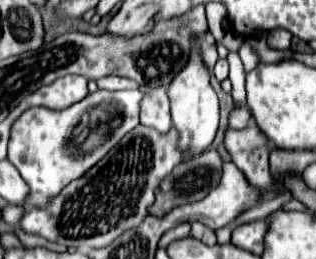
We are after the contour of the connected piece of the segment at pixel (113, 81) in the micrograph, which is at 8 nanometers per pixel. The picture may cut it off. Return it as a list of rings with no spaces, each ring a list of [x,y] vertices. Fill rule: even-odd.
[[[107,76],[97,80],[97,86],[101,90],[131,90],[131,88],[139,88],[139,82],[133,82],[129,78],[119,78],[119,76]]]

